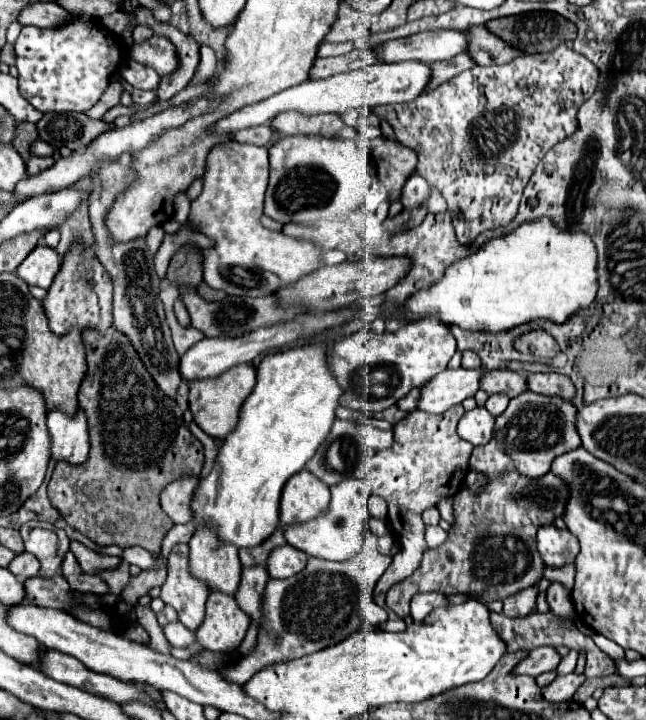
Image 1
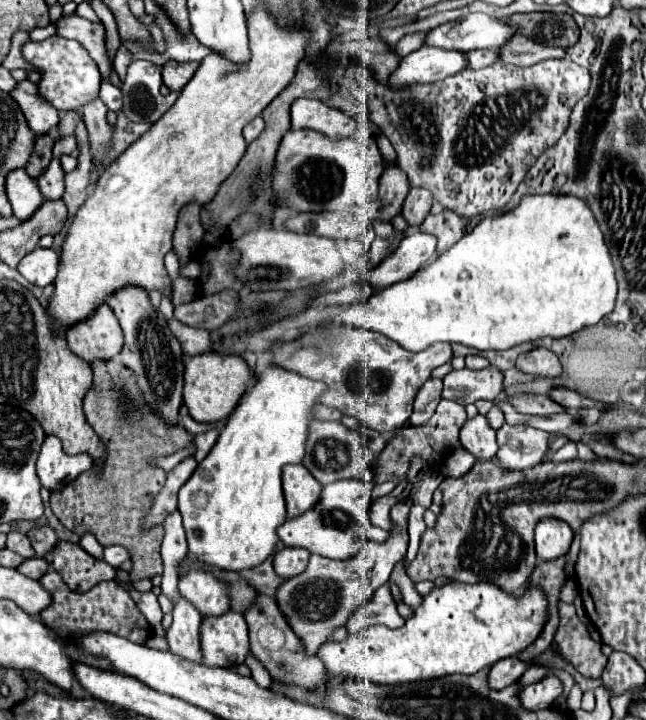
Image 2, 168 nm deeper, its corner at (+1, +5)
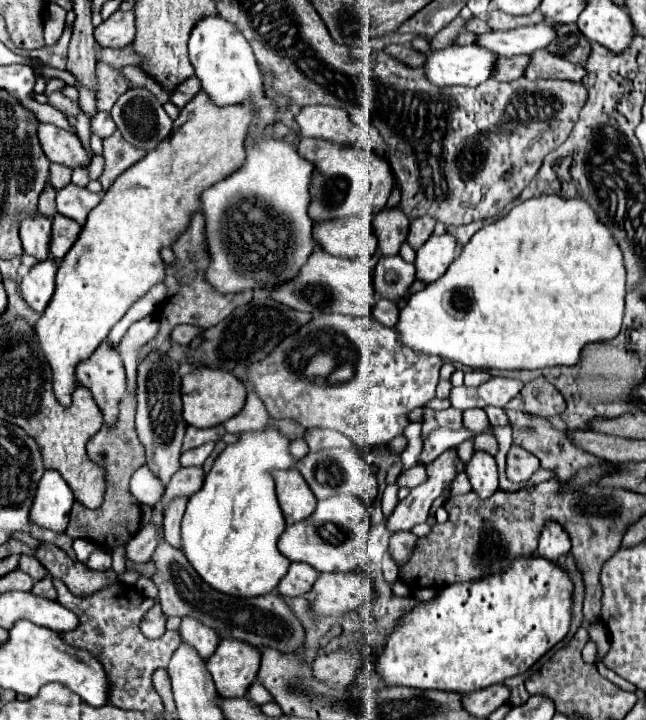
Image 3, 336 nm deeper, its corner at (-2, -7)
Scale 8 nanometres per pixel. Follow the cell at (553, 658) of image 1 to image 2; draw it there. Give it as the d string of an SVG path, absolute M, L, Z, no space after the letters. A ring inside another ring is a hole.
M505 658L497 664L493 664L493 668L489 670L487 674L487 684L493 688L493 690L503 690L507 688L509 684L517 682L519 676L529 668L529 664L521 662L519 658Z

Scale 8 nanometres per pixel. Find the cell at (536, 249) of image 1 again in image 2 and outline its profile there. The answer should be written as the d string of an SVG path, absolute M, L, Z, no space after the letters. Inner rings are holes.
M557 194L523 196L513 210L503 212L499 216L483 218L467 236L463 236L453 248L449 248L441 256L437 256L435 250L437 250L435 236L408 225L399 248L369 272L367 280L371 282L373 288L389 286L371 296L369 302L353 306L329 306L323 310L309 308L299 316L271 324L261 332L247 332L241 336L225 338L223 346L229 352L245 352L245 350L265 352L275 340L277 342L293 340L305 330L319 328L325 322L341 322L347 326L379 332L411 352L421 352L435 342L463 344L479 352L509 350L517 344L535 342L541 338L555 338L555 340L567 338L581 328L595 326L615 308L617 280L609 248L605 244L605 236L589 206L573 196L557 196Z

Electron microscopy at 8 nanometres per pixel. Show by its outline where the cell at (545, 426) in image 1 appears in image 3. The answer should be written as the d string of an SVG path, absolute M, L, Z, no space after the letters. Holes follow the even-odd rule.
M512 444L506 456L506 474L510 482L516 482L516 484L526 482L538 468L540 468L540 460L536 460L536 456L520 448L518 444Z

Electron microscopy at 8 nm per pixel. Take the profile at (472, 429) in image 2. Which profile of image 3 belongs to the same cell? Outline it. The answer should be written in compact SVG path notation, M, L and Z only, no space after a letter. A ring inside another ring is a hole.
M476 450L466 464L466 474L472 490L484 498L492 496L498 488L498 464L496 458L484 450Z

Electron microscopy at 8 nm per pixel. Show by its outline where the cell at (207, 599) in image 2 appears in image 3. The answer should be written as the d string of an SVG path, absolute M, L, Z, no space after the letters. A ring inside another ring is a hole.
M184 616L182 624L180 624L180 634L182 634L182 642L192 644L200 656L206 660L214 654L220 638L218 632L206 624L202 624L200 620L194 620L192 616Z

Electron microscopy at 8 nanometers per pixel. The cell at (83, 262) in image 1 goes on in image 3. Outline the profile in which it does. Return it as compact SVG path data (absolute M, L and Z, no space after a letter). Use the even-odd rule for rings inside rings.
M104 340L84 364L78 364L76 378L92 392L104 414L104 422L114 424L118 400L126 392L126 372L120 352Z

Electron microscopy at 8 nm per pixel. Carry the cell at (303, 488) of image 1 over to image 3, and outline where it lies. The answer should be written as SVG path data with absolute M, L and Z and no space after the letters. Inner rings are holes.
M296 468L274 472L274 480L278 502L288 526L306 520L316 510L318 500L312 496L312 490L304 484L304 478L296 472Z

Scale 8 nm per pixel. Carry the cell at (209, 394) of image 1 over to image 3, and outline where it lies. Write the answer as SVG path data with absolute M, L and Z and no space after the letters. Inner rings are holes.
M206 366L194 368L190 374L182 378L182 416L190 426L196 428L212 428L224 424L232 416L236 416L246 404L246 386L236 376L224 370L212 370Z

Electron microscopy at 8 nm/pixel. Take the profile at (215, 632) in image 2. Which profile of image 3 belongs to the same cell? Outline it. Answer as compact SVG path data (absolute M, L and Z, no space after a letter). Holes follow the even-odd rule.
M236 638L220 640L216 652L206 660L220 696L244 696L256 680L260 652L252 644Z

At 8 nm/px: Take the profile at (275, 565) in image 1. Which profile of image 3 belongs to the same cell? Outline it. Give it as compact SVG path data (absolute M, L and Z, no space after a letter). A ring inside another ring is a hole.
M292 562L286 576L278 582L278 592L282 596L304 596L316 582L318 572L302 562Z

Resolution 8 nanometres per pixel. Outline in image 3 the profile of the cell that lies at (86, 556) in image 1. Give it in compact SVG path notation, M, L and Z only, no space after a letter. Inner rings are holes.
M154 604L142 618L142 632L148 638L162 638L166 632L166 616L160 610L160 604Z

